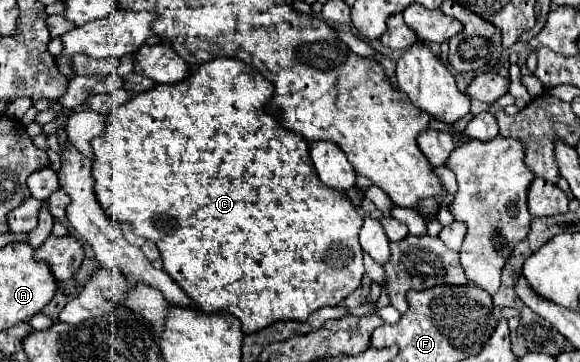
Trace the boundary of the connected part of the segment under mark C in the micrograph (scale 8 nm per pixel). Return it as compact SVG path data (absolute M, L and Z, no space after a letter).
M218 57L208 63L198 65L198 69L190 71L186 79L170 85L154 85L150 91L134 95L120 107L112 111L108 117L108 125L100 137L92 139L94 163L94 191L102 209L116 221L130 223L136 235L142 235L156 243L160 249L164 271L186 291L186 295L204 311L228 311L242 323L242 333L256 333L276 321L292 319L306 321L310 313L326 305L338 305L344 297L348 297L356 287L360 287L364 277L362 263L362 247L358 243L358 231L362 227L362 219L356 213L352 201L346 195L336 191L328 191L316 175L316 169L310 161L310 149L300 135L292 135L292 131L280 127L280 121L272 123L272 115L264 111L264 99L272 95L272 83L264 79L258 71L252 71L246 63L232 57Z

